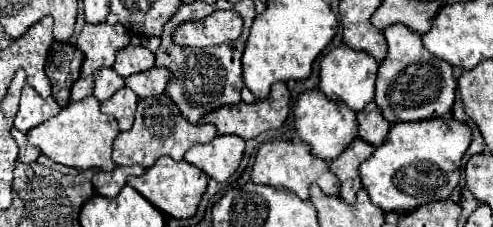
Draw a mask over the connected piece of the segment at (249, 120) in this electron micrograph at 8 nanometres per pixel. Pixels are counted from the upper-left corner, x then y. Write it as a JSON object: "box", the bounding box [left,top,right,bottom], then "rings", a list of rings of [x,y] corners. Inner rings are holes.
{"box":[200,83,290,139],"rings":[[[276,83],[268,99],[258,99],[252,105],[238,103],[220,107],[200,119],[200,123],[214,123],[218,133],[234,133],[242,139],[258,137],[268,129],[280,127],[288,117],[290,93],[286,83]]]}

